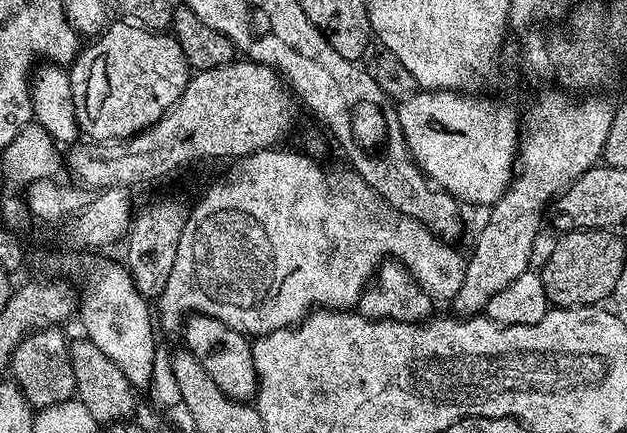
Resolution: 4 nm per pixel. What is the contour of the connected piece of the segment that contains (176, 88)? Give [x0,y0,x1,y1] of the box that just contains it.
[69,19,192,142]

